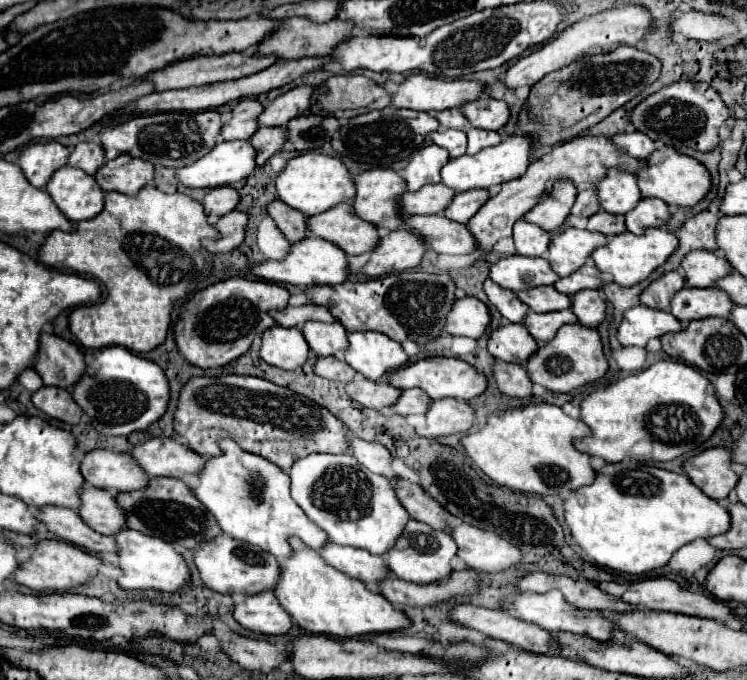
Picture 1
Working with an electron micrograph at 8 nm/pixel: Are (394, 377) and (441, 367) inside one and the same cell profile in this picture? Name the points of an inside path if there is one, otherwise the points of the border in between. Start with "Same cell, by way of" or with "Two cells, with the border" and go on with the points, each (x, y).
Same cell, by way of (410, 373)

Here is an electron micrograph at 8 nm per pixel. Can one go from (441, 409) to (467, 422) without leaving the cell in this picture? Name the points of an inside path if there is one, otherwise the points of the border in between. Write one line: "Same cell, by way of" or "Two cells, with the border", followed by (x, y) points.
Same cell, by way of (454, 412)

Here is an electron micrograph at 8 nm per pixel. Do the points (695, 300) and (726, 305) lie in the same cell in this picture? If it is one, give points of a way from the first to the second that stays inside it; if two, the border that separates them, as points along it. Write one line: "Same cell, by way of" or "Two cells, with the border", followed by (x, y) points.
Same cell, by way of (705, 309)

